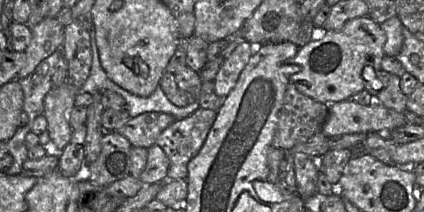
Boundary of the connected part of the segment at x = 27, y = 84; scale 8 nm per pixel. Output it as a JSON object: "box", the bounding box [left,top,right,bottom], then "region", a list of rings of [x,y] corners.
{"box":[20,50,61,122],"region":[[[61,50],[42,60],[35,70],[20,80],[24,94],[23,111],[29,116],[29,122],[44,114],[45,97],[53,87],[52,76],[59,60]]]}

